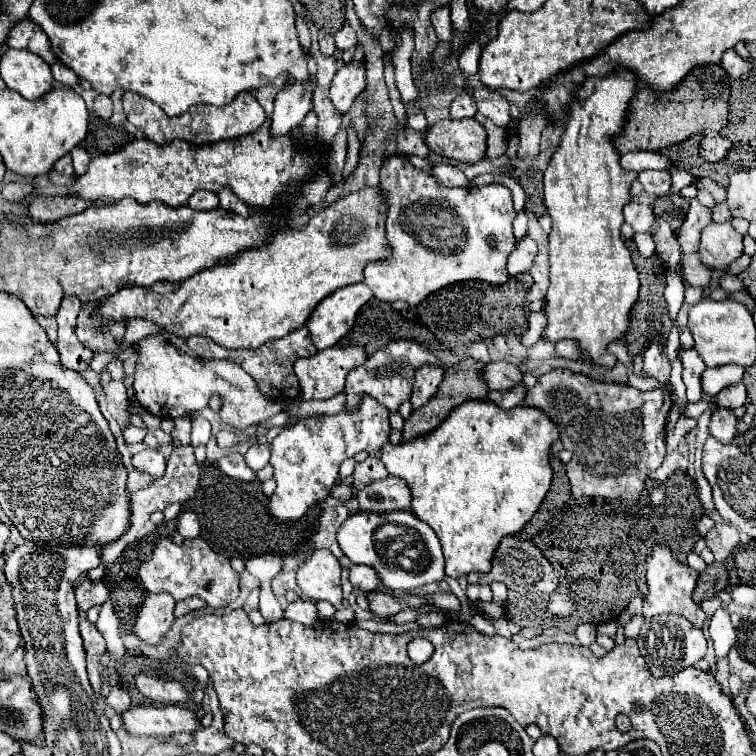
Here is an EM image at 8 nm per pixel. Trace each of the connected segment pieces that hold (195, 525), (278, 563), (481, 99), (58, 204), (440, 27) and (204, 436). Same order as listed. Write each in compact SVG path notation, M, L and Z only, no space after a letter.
M184 510L178 517L177 530L185 540L197 538L197 534L199 534L199 518L191 510Z
M263 554L263 556L253 556L245 562L245 570L253 576L257 576L261 582L271 582L283 566L283 558L275 554Z
M481 88L481 90L475 90L473 92L473 98L475 98L475 104L477 104L477 110L493 120L495 126L507 126L511 116L509 116L509 102L497 92L497 90L491 90L491 88Z
M39 196L29 204L29 214L33 220L41 220L45 224L45 222L63 220L65 216L83 212L89 206L91 206L89 200L75 198L75 196L55 196L55 198Z
M439 8L439 12L433 12L431 20L433 20L433 28L435 28L439 40L451 44L455 32L453 32L453 26L451 26L451 20L449 20L449 10L447 8Z
M197 416L193 418L193 434L191 434L191 444L193 446L205 446L211 438L211 424L203 418Z

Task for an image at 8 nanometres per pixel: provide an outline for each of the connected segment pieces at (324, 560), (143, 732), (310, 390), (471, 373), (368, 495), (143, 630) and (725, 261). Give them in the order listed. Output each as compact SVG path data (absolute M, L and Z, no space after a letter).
M315 550L301 564L301 568L297 570L297 584L305 596L313 600L327 600L335 606L337 610L331 620L343 624L353 622L353 610L343 606L341 564L329 550Z
M167 704L161 708L155 706L135 706L123 714L125 728L135 736L171 736L175 732L197 732L201 722L197 714L185 706Z
M333 346L309 358L299 358L293 368L301 384L303 400L327 400L345 388L349 370L365 362L365 352L359 346Z
M471 358L459 360L455 366L451 366L451 368L445 370L445 378L443 378L443 382L439 384L435 396L433 396L427 404L423 404L421 408L413 410L409 418L405 418L401 442L411 442L411 440L415 440L417 436L423 436L423 434L435 430L435 428L449 416L449 412L451 412L455 406L463 404L465 400L485 400L485 398L487 398L487 392L489 392L489 388L487 388L487 384L485 384L485 380L483 380L483 364L477 362L477 360L471 360Z
M387 476L383 480L371 482L357 492L359 508L365 512L391 512L409 510L413 502L409 496L409 486L399 476Z
M167 592L147 594L133 626L133 632L139 636L139 640L145 644L163 642L165 634L171 630L175 620L173 608L175 600Z
M709 224L701 232L699 260L711 270L725 270L743 254L743 236L729 224Z

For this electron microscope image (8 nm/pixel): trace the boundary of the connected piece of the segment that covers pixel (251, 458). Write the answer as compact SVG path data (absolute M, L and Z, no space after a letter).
M253 444L249 448L249 452L245 454L245 460L247 460L247 466L253 470L263 468L265 464L269 464L269 446L267 444Z

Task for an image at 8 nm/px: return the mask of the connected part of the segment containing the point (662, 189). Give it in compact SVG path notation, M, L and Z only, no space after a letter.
M645 170L637 178L647 194L665 196L671 192L671 174L667 170Z

